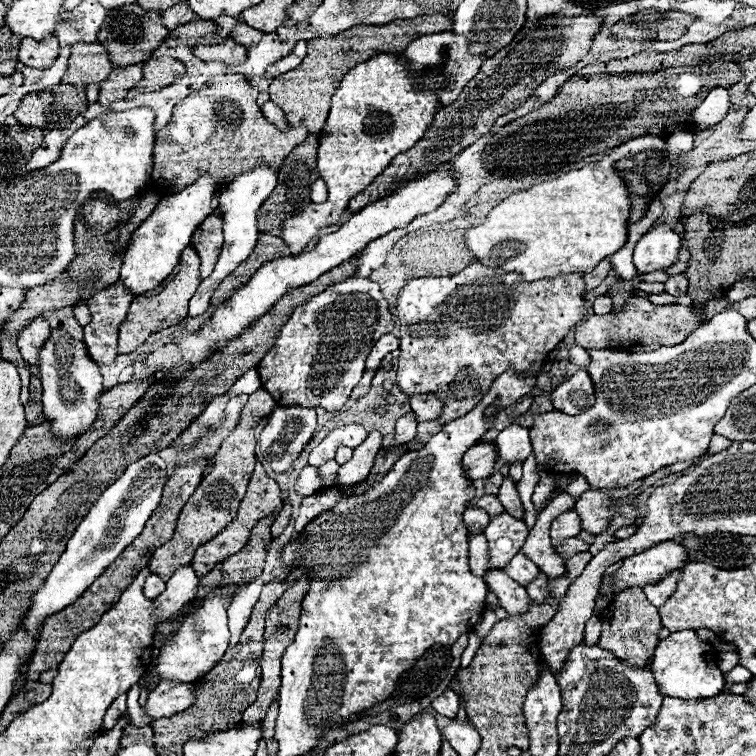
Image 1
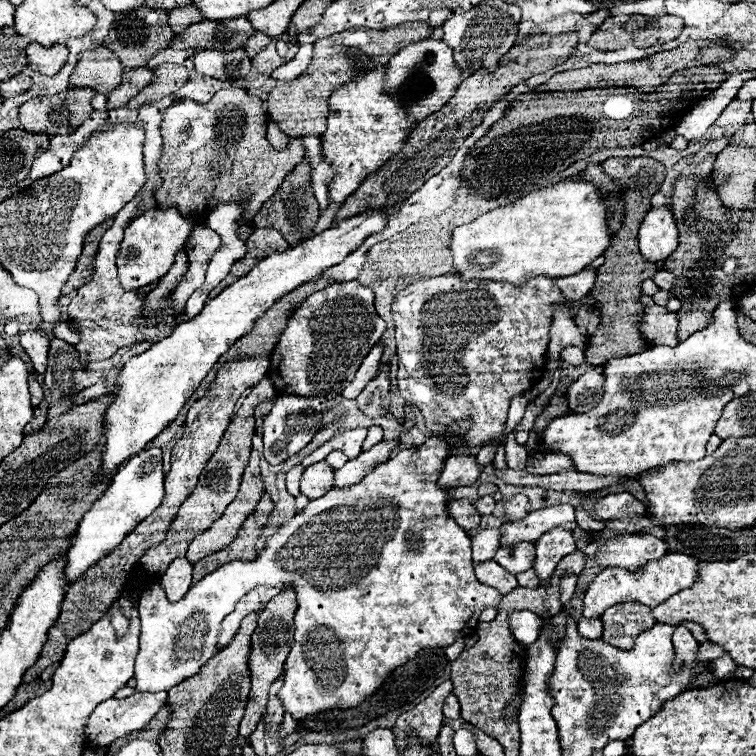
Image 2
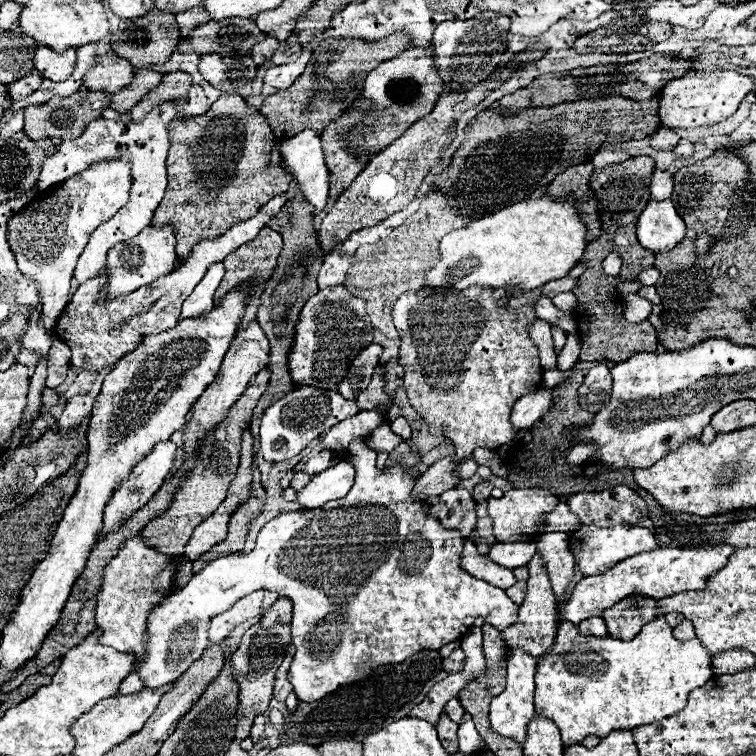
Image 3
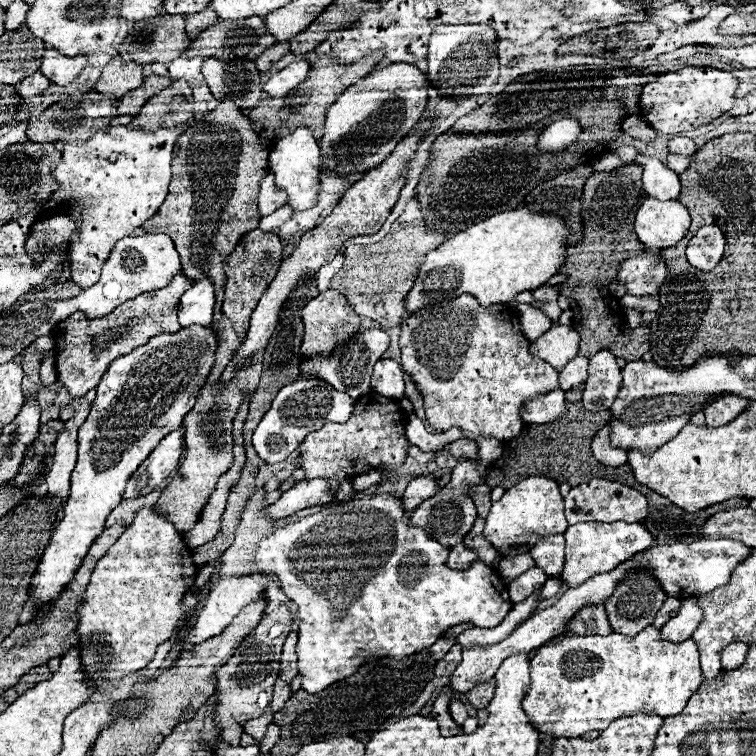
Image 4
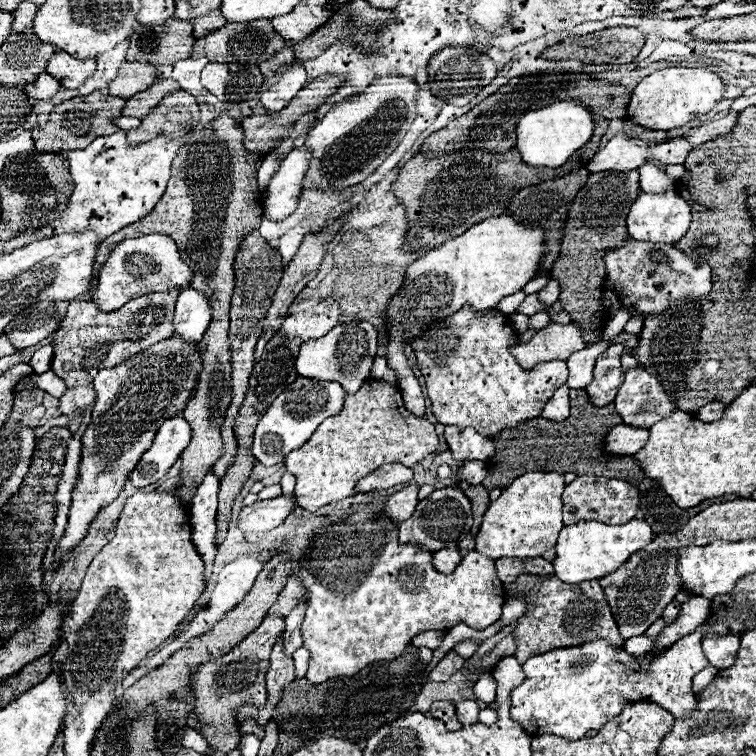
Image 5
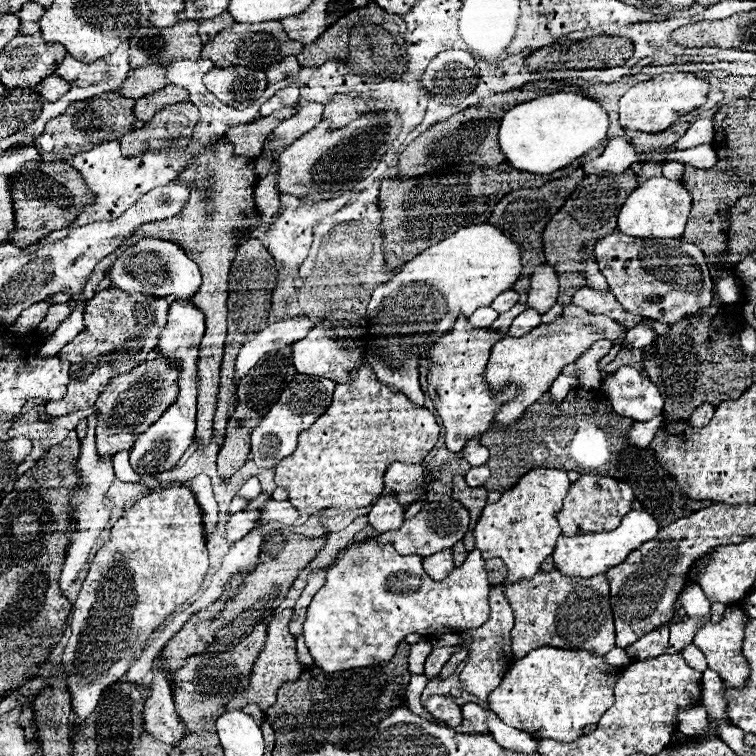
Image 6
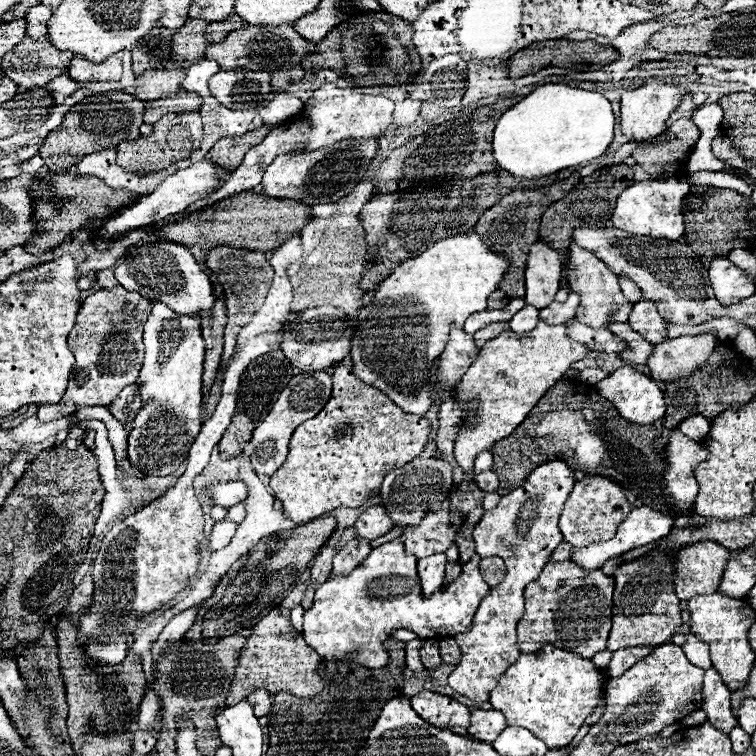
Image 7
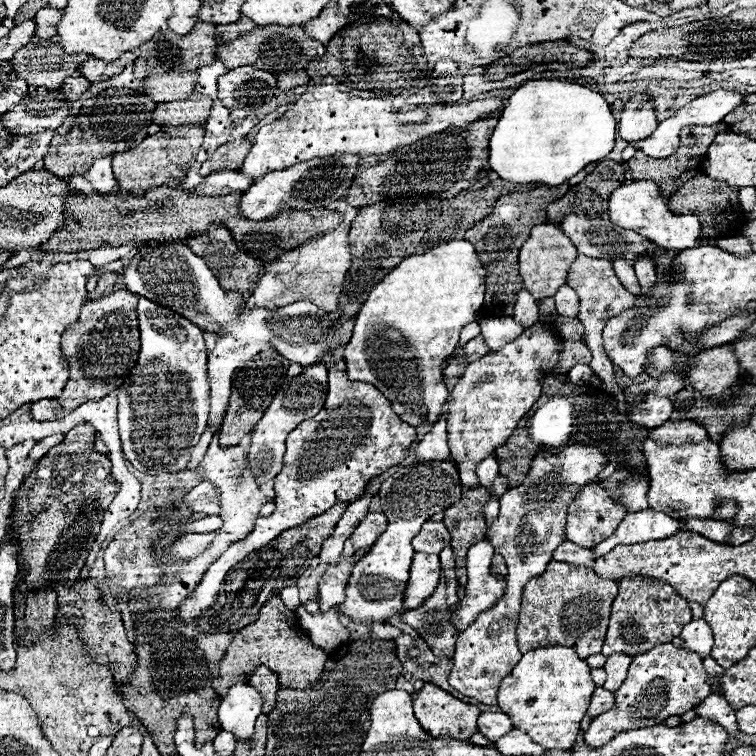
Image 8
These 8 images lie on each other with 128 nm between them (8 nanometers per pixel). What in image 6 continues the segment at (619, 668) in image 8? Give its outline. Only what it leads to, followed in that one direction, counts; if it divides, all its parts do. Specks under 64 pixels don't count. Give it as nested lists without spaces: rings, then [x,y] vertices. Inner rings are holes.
[[[662,624],[656,630],[644,634],[632,646],[628,646],[626,654],[634,660],[646,660],[662,654],[666,646],[668,646],[668,624]]]

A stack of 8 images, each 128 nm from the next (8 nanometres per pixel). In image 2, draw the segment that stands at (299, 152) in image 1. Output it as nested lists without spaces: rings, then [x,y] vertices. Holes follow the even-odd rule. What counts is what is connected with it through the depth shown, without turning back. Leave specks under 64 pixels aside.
[[[302,160],[300,164],[296,164],[294,170],[280,184],[276,194],[266,204],[262,204],[258,214],[252,218],[252,226],[254,228],[258,228],[258,226],[276,228],[288,240],[290,246],[296,246],[298,242],[308,238],[314,224],[316,224],[316,220],[318,220],[318,216],[320,216],[318,214],[318,202],[316,202],[314,192],[312,192],[310,174],[312,174],[312,166],[308,164],[308,160]]]

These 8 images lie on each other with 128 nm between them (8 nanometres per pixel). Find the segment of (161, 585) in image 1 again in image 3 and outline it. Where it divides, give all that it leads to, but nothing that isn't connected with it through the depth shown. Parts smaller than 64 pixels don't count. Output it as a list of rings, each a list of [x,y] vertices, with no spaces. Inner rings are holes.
[[[364,440],[350,442],[346,460],[356,466],[356,484],[348,496],[326,502],[320,508],[302,508],[272,518],[260,530],[256,548],[250,554],[230,554],[212,560],[192,576],[184,590],[168,596],[150,612],[146,626],[148,648],[136,666],[146,688],[176,682],[210,646],[210,620],[258,588],[284,594],[296,606],[292,612],[292,642],[296,652],[288,680],[296,698],[302,702],[318,702],[342,686],[366,680],[382,664],[406,660],[420,650],[440,650],[462,638],[478,616],[500,630],[518,622],[520,608],[508,600],[502,588],[470,576],[460,566],[466,538],[458,530],[444,528],[438,518],[430,516],[428,500],[412,496],[418,476],[410,476],[400,462],[378,470],[376,452]]]

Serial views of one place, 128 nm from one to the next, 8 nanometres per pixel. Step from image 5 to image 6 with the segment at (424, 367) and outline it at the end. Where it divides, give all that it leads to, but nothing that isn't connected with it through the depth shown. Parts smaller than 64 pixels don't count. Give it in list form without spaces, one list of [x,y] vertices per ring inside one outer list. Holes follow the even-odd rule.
[[[460,316],[454,322],[452,330],[428,350],[428,396],[432,398],[442,418],[442,424],[446,428],[446,448],[452,452],[460,452],[468,436],[482,436],[484,432],[488,432],[500,406],[504,406],[518,394],[516,384],[508,384],[502,388],[502,392],[498,392],[498,396],[494,396],[488,382],[484,380],[490,350],[500,338],[500,332],[492,328],[474,328],[466,316]]]

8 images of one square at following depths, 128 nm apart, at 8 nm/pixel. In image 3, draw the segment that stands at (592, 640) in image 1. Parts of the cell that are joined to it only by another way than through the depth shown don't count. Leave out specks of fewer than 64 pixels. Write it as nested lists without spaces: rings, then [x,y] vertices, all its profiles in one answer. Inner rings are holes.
[[[598,616],[588,618],[588,620],[582,620],[582,622],[578,624],[578,630],[580,630],[582,634],[586,634],[586,636],[600,636],[600,638],[608,634],[604,620],[598,618]]]

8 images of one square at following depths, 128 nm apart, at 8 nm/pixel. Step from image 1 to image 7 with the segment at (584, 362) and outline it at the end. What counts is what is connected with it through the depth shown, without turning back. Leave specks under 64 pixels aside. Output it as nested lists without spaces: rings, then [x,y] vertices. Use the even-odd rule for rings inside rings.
[[[542,320],[532,332],[516,334],[508,330],[488,340],[458,386],[458,400],[468,402],[478,398],[478,408],[474,426],[466,422],[454,442],[456,462],[464,470],[472,470],[476,454],[488,450],[496,440],[512,434],[546,394],[546,390],[552,388],[574,362],[588,354],[590,348],[586,344],[580,344],[568,336],[566,324],[546,324]],[[612,322],[612,324],[608,324],[608,328],[628,344],[620,352],[622,360],[626,360],[630,364],[646,364],[648,362],[648,356],[652,352],[652,344],[646,342],[638,332],[634,332],[628,322]]]

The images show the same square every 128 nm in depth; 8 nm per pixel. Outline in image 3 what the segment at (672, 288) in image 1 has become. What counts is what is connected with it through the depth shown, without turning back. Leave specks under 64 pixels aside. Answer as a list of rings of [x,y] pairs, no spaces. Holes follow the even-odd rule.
[[[648,268],[648,270],[640,272],[638,282],[640,282],[642,286],[654,286],[654,284],[658,282],[658,278],[660,278],[660,272],[658,272],[656,268]]]

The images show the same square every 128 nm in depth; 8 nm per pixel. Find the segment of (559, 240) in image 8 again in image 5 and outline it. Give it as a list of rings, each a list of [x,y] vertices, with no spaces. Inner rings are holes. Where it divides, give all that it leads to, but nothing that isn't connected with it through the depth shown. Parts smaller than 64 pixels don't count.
[[[550,280],[548,286],[538,292],[538,296],[540,296],[540,300],[542,300],[544,304],[552,306],[552,304],[558,300],[558,290],[560,290],[560,288],[558,288],[558,282],[556,282],[556,280]],[[538,312],[530,316],[528,328],[530,328],[530,330],[534,330],[534,332],[538,332],[538,330],[542,330],[542,328],[544,328],[544,326],[548,326],[548,324],[550,324],[549,312]]]

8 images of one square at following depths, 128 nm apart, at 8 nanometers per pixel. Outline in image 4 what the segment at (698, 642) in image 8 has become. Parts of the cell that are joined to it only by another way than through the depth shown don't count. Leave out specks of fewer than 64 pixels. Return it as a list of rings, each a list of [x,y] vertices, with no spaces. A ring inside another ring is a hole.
[[[648,626],[636,636],[624,634],[608,634],[608,636],[570,636],[566,634],[562,640],[546,642],[536,650],[530,660],[530,692],[526,694],[522,708],[528,714],[532,726],[538,732],[548,732],[556,738],[580,738],[586,732],[608,728],[612,720],[636,714],[656,714],[662,718],[676,716],[686,708],[690,696],[704,682],[700,670],[700,656],[696,642],[670,642],[660,636],[660,630]]]

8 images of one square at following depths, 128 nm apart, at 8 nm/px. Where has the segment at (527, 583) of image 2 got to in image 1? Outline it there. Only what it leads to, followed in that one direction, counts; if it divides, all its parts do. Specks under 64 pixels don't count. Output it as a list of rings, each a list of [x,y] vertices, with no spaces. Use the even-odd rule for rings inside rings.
[[[540,574],[540,576],[534,580],[534,584],[528,586],[526,590],[528,590],[528,596],[530,596],[534,602],[540,602],[540,604],[546,602],[548,596],[550,596],[550,592],[548,592],[548,576],[546,576],[546,574]]]

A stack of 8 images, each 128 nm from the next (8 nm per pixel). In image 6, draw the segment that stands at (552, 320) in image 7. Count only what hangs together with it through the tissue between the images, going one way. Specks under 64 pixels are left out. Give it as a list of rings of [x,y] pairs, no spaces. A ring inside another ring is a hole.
[[[588,286],[574,294],[572,304],[588,310],[590,314],[606,314],[608,318],[616,320],[624,328],[632,328],[642,320],[642,316],[632,316],[630,312],[624,312],[622,304],[614,298],[612,292],[596,292],[596,290],[590,290]]]

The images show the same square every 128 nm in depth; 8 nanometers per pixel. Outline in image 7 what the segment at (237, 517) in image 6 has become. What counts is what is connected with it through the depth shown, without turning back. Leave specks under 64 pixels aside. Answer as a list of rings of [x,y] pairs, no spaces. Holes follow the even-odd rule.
[[[228,520],[216,522],[214,528],[212,528],[212,534],[208,536],[208,542],[210,542],[208,546],[212,550],[220,550],[220,548],[228,546],[230,540],[234,538],[234,534],[236,534],[236,528],[238,528],[236,522],[228,522]]]

